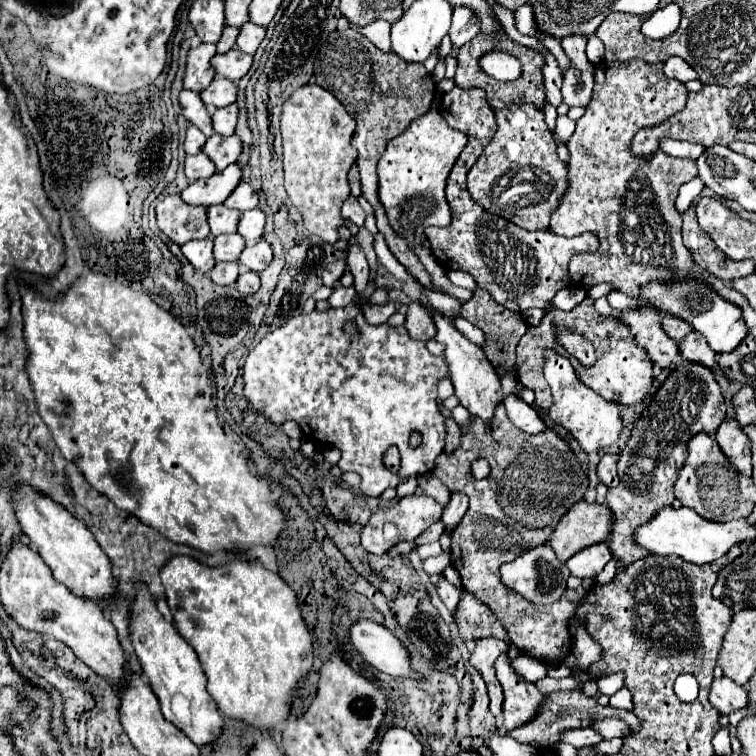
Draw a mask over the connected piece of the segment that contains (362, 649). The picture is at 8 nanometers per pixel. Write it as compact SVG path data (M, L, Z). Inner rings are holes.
M368 619L354 623L350 629L350 643L378 671L394 679L422 679L422 675L410 667L408 649L384 625Z

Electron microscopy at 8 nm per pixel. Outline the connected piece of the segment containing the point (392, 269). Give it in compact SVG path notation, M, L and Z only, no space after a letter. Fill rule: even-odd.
M380 233L374 235L374 251L376 251L380 263L388 269L388 273L392 273L400 281L414 281L410 277L410 273L406 273L406 269L396 261L396 257L392 257L392 253L390 253L390 249L388 249L388 245Z

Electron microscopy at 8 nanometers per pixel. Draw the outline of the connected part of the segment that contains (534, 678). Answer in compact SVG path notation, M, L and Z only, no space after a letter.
M521 654L516 659L512 659L512 657L508 657L508 659L512 661L512 667L517 674L528 682L536 683L547 675L546 665L528 655Z

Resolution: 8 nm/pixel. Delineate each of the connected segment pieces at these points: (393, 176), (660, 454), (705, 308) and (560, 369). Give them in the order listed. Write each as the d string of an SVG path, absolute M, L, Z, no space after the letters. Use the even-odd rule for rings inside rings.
M430 109L426 115L414 119L400 137L394 137L392 141L388 141L388 147L378 161L378 177L380 177L378 195L388 213L392 229L410 243L410 247L414 249L414 253L424 263L426 271L430 273L432 283L444 293L456 297L458 301L468 301L472 293L468 289L454 287L446 279L444 267L436 261L432 251L424 247L414 247L414 239L422 235L428 225L450 223L450 207L444 197L444 187L446 187L446 179L452 165L456 163L458 155L466 147L466 141L468 141L466 133L448 127L448 123L444 121L444 115L438 109ZM402 203L404 203L404 221L402 221Z
M676 363L676 369L636 421L632 437L618 459L620 485L610 489L606 495L606 503L612 505L610 509L616 513L616 527L608 543L616 557L616 573L632 565L632 561L648 557L648 551L632 541L632 531L644 521L650 521L664 505L674 503L674 483L688 455L686 445L690 437L696 433L714 433L724 417L726 405L714 373L696 363Z
M686 277L686 279L676 279L676 281L650 281L648 285L644 285L644 289L640 291L640 297L636 297L636 299L628 297L620 291L612 291L608 295L608 301L616 311L624 311L624 309L636 311L642 307L654 307L656 311L668 313L672 317L682 317L682 321L688 321L688 325L694 331L698 331L706 337L708 345L716 353L728 353L732 349L736 349L748 333L738 305L724 301L724 297L720 297L710 285L702 283L702 279L698 279L698 277Z
M546 351L546 365L544 365L544 377L552 389L554 395L554 405L550 407L550 419L562 427L566 427L582 445L586 453L610 447L612 443L618 441L624 425L622 425L622 413L618 403L610 403L602 399L598 393L582 385L566 357L560 357L554 351Z

